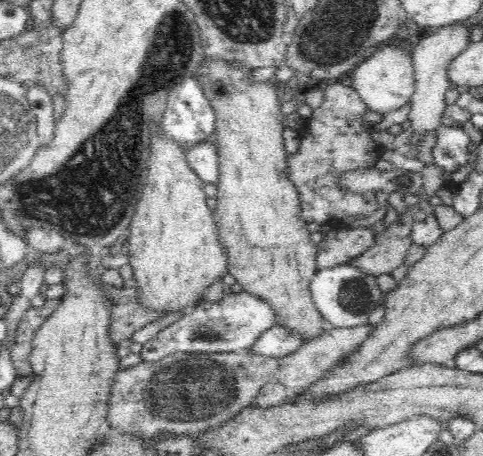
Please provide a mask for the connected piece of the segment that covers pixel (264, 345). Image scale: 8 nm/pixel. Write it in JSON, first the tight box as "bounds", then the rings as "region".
{"bounds":[243,326,304,357],"region":[[[276,326],[262,333],[262,337],[258,337],[258,341],[243,352],[259,353],[264,357],[284,357],[298,351],[303,343],[304,340],[298,334],[292,334],[287,328]]]}

